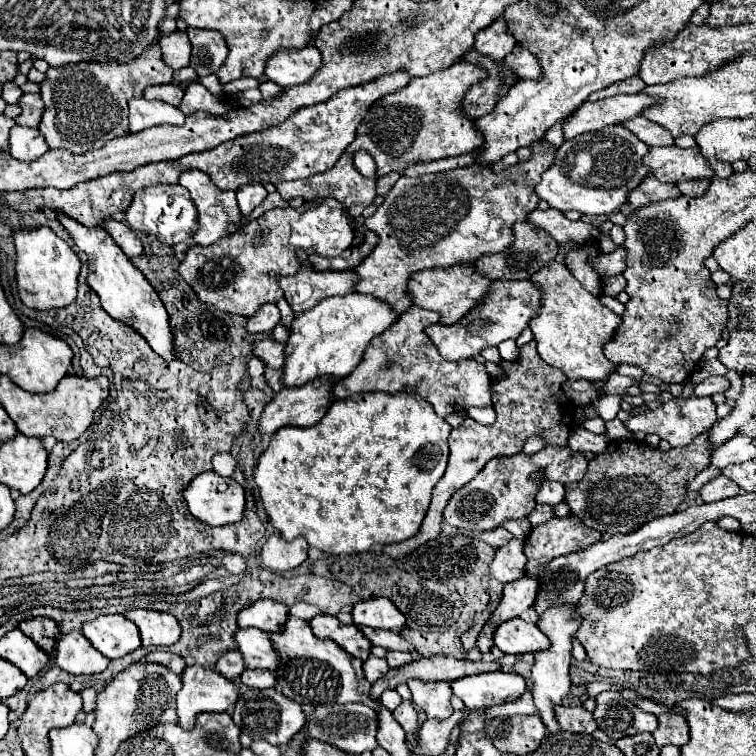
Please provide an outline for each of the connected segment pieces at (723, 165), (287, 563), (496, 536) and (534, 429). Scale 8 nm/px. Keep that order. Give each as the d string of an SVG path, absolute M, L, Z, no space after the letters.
M709 160L707 164L711 166L715 178L729 178L729 176L733 174L731 164L727 164L727 162L721 162L721 160Z
M269 536L267 542L261 548L261 558L263 564L271 570L285 572L297 568L301 562L307 560L307 550L309 544L305 538L297 538L293 542L285 542L281 536Z
M499 526L497 530L489 530L489 532L483 532L481 534L481 540L487 542L489 546L493 546L493 548L505 546L509 542L509 538L513 538L513 534L509 530L505 530L503 526Z
M535 342L525 344L519 350L519 358L515 362L501 362L505 374L497 380L491 382L491 392L493 392L493 408L497 412L497 422L493 426L483 426L471 418L465 418L465 422L455 428L449 434L449 466L443 474L443 478L435 484L433 488L433 498L431 506L427 510L427 516L415 534L415 538L409 538L399 544L389 544L385 546L383 554L391 556L395 560L405 558L419 546L423 546L427 540L433 540L441 532L441 514L443 508L447 506L449 498L467 482L473 480L473 476L489 462L489 458L499 458L499 456L513 456L523 450L523 444L531 436L541 436L547 444L553 446L567 446L567 438L573 428L573 404L567 398L553 398L561 394L561 384L567 380L561 370L551 368L541 360L541 356L535 350Z

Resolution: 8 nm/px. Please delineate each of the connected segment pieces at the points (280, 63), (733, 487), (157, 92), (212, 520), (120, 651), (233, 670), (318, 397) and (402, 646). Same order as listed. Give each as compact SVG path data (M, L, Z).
M309 46L305 50L283 50L269 58L265 76L281 86L293 88L309 82L309 78L313 78L321 70L321 66L323 60L315 46Z
M719 474L719 476L711 478L711 480L701 488L699 494L701 494L703 502L717 502L717 500L725 500L725 498L743 494L743 490L741 490L737 484L733 484L727 476Z
M165 84L165 86L151 86L145 92L147 100L161 100L167 102L171 106L179 106L181 98L183 98L183 90L177 84Z
M201 472L183 490L183 498L191 514L209 526L233 524L243 518L245 490L233 478Z
M123 614L99 616L93 622L83 624L85 638L107 658L121 658L141 646L139 630L133 622L125 620Z
M229 650L217 660L217 672L223 674L225 678L241 676L243 670L245 670L245 664L243 664L241 652L237 652L237 650Z
M325 378L325 382L317 380L317 382L309 382L305 386L297 386L297 388L283 388L281 392L275 394L275 398L263 408L261 416L259 416L259 422L257 422L257 428L259 428L259 436L273 436L279 428L283 426L313 426L313 422L319 422L333 396L331 396L331 388L333 388L333 382L329 382L329 378Z
M365 626L361 630L371 640L373 646L383 646L387 650L415 652L415 646L409 644L405 638L401 638L397 632L391 632L391 630L373 630L373 628L365 628Z

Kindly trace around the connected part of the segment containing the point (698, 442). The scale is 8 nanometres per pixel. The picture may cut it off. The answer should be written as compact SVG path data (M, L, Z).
M709 432L699 434L689 446L671 448L669 452L651 448L645 442L611 440L609 450L589 462L585 478L573 486L565 486L565 504L587 528L611 536L629 534L649 520L673 514L679 508L687 492L687 482L709 466L711 450Z

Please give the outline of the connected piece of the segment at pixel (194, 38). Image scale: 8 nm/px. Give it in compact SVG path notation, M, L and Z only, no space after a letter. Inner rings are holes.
M187 28L189 42L193 46L191 52L191 66L199 76L215 74L227 60L229 48L225 38L217 30L201 30L201 28Z

